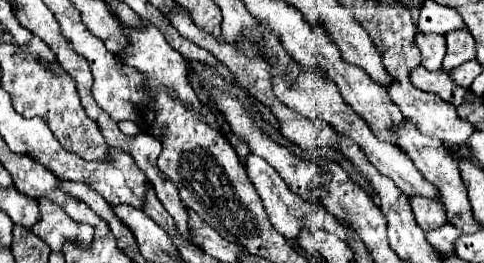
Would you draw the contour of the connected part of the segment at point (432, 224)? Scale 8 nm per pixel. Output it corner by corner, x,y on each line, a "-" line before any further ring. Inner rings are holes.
410,197
410,207
412,207
416,223
420,225
422,231
432,231
432,229
438,229
440,225
446,223
444,207
432,199

